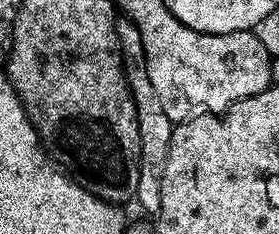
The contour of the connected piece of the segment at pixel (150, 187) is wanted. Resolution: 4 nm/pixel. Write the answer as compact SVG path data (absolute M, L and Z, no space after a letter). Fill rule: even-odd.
M130 19L119 20L118 38L122 48L122 62L126 68L126 78L130 84L130 90L134 96L134 102L138 108L138 130L140 131L140 149L142 151L142 163L140 165L140 179L136 202L146 215L157 215L160 211L160 191L164 179L164 167L168 163L168 151L172 143L175 122L168 119L160 99L156 96L156 87L152 87L152 78L148 73L144 39L140 35L137 26Z

